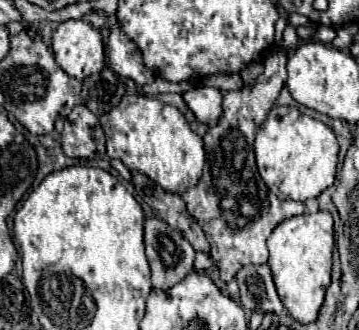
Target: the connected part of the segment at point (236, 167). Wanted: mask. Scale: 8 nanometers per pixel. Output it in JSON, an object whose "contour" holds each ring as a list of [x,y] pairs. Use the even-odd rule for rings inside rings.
{"contour":[[[286,25],[282,39],[272,47],[264,61],[264,73],[254,81],[254,85],[246,85],[240,91],[224,93],[222,121],[216,127],[210,127],[202,137],[206,151],[202,177],[194,187],[182,193],[190,215],[198,221],[210,243],[210,255],[220,271],[222,283],[232,281],[234,273],[244,265],[266,263],[266,239],[270,237],[274,227],[284,219],[302,215],[306,211],[302,201],[280,201],[274,193],[270,193],[268,201],[268,187],[258,175],[254,161],[256,131],[266,121],[266,115],[270,113],[280,89],[284,87],[288,51],[296,49],[296,45],[296,27]]]}

